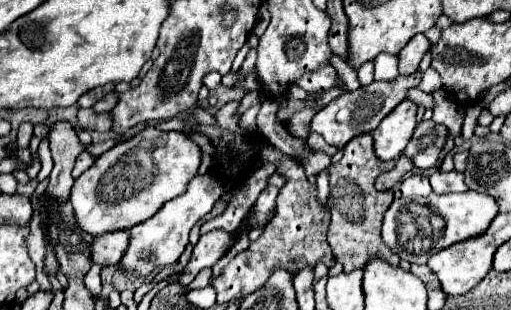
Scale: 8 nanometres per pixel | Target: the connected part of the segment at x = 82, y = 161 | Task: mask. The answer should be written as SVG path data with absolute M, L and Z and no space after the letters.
M86 151L80 153L75 161L72 171L72 177L77 179L83 172L85 172L94 163L95 159Z

